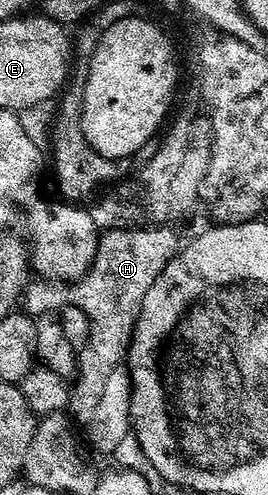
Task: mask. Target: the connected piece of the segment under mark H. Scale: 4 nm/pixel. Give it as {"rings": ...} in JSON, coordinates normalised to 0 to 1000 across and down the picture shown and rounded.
{"rings":[[[631,457],[414,463],[366,483],[362,511],[347,523],[347,533],[299,566],[284,570],[201,570],[142,564],[134,570],[112,572],[86,592],[90,628],[127,642],[149,640],[157,634],[209,632],[257,614],[276,614],[280,620],[325,634],[332,687],[295,711],[295,754],[265,776],[254,830],[265,834],[299,879],[317,889],[321,885],[332,887],[336,901],[362,913],[422,917],[459,881],[489,873],[481,806],[496,794],[496,780],[489,745],[474,733],[481,697],[537,604],[549,602],[549,590],[563,586],[563,578],[578,578],[578,566],[593,562],[604,545],[646,527],[664,507],[660,477],[631,463]]]}

